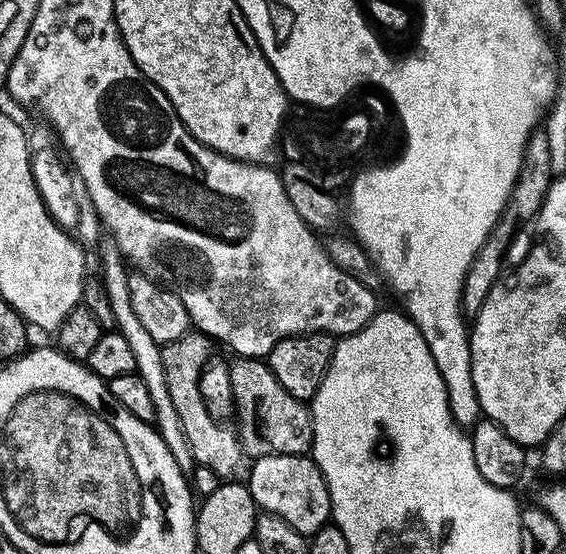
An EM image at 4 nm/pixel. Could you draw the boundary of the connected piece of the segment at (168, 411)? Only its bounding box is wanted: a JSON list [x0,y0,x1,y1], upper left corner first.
[102,238,197,474]

